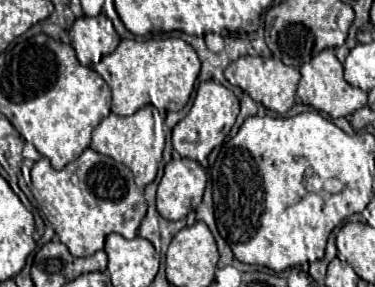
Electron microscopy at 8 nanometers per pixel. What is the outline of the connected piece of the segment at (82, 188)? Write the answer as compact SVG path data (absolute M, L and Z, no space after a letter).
M86 149L60 171L46 157L36 161L32 167L32 193L42 217L48 219L58 239L74 257L90 257L104 249L106 235L110 233L134 239L146 215L144 193L136 187L130 169L92 149Z

